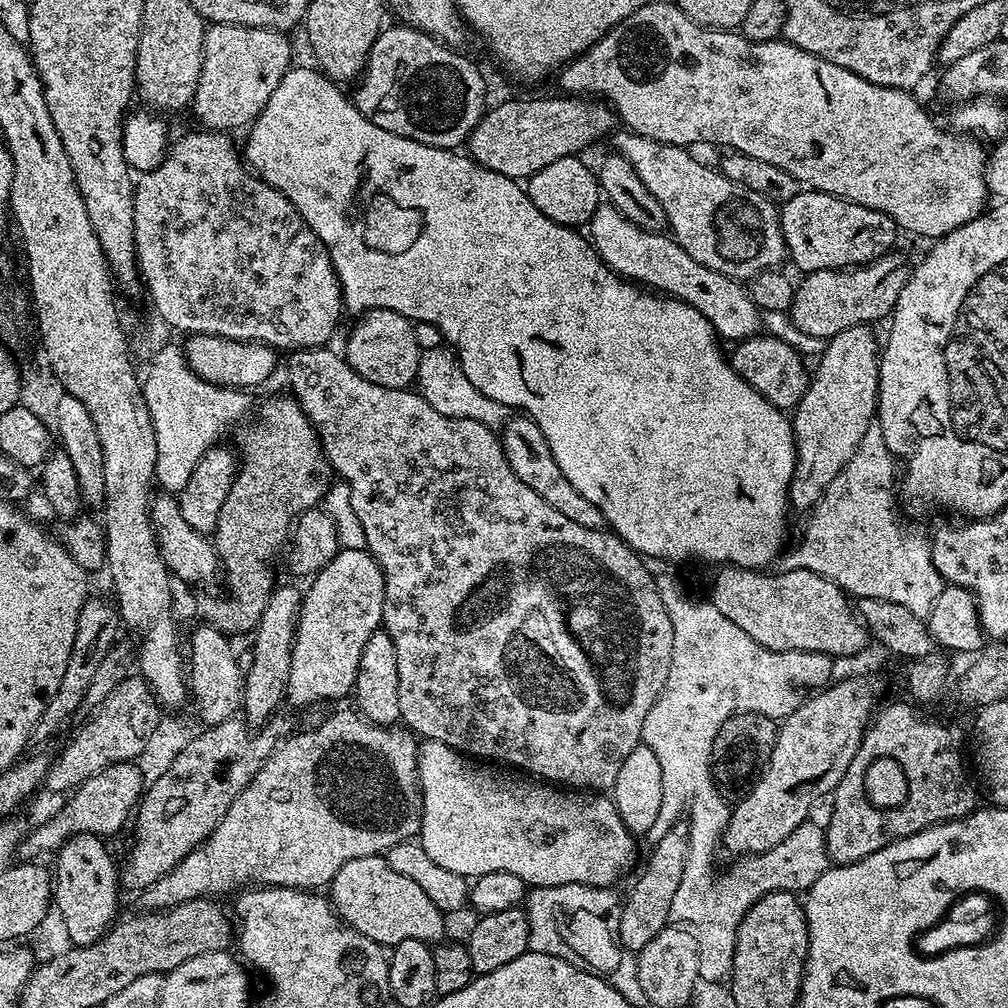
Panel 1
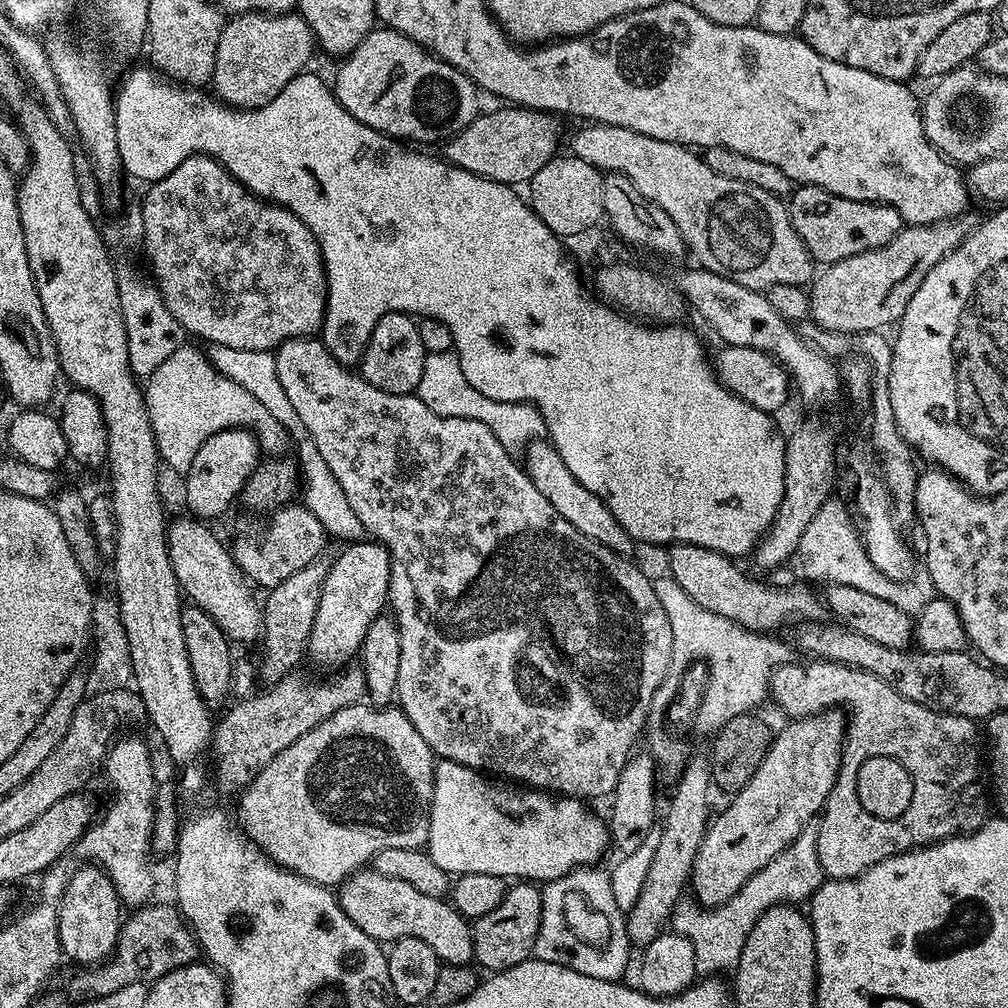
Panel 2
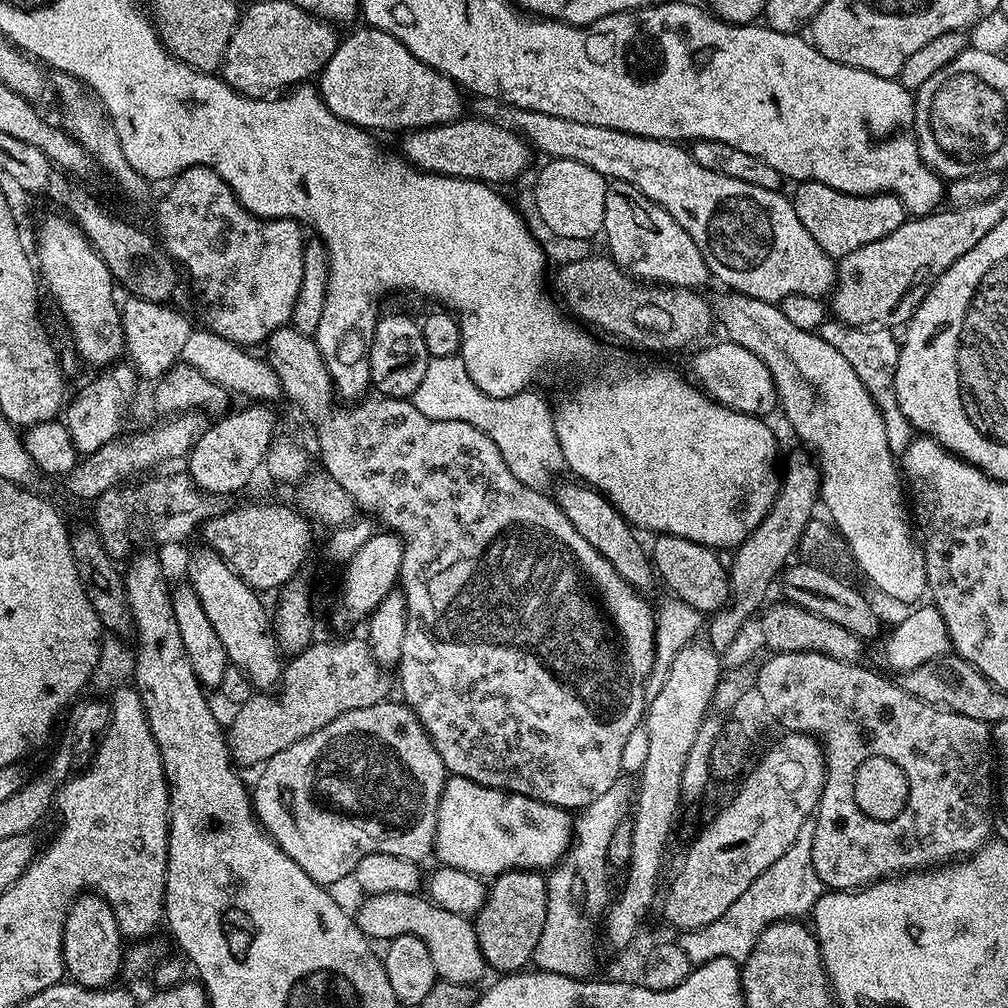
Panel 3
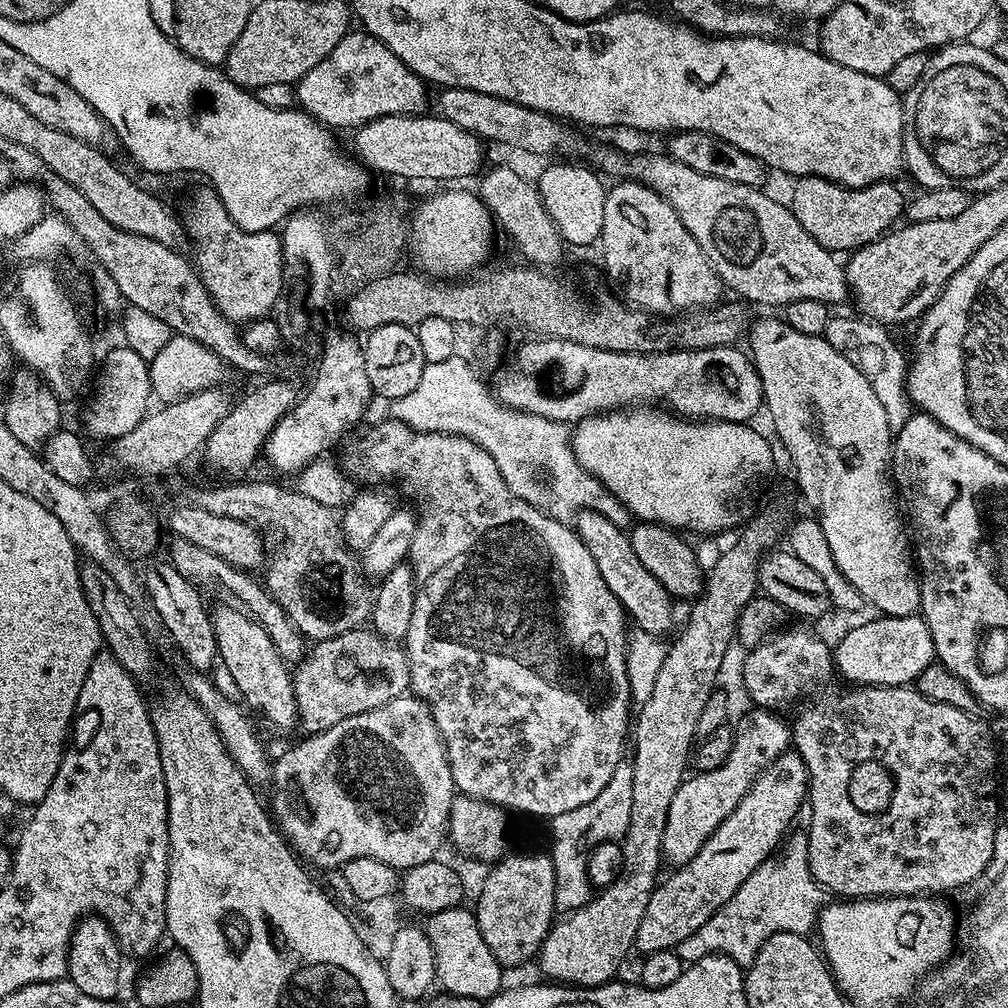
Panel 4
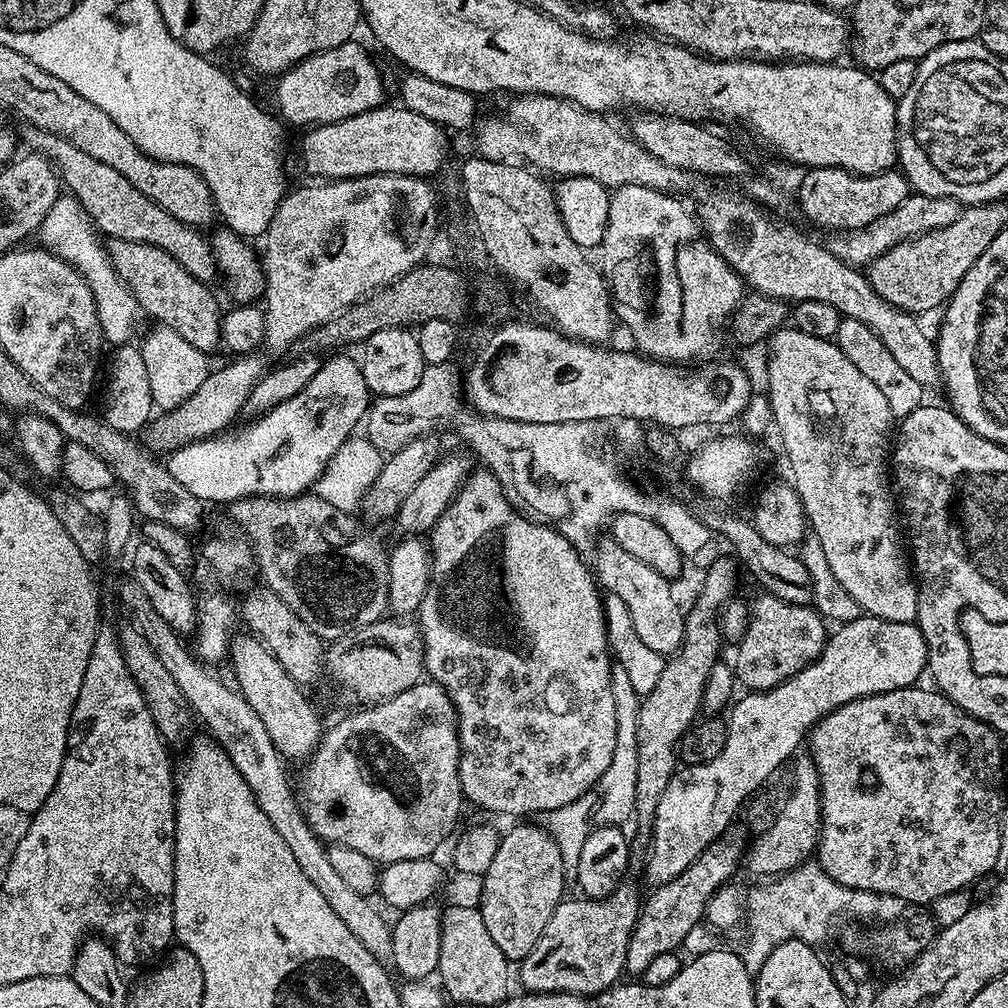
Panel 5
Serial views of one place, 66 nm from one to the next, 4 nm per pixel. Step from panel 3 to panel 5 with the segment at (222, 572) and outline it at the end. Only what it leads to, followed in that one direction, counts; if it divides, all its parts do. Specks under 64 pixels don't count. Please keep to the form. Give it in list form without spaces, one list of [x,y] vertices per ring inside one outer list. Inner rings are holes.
[[[251,634],[233,635],[230,645],[230,661],[232,660],[232,672],[236,675],[235,687],[238,689],[245,702],[262,718],[262,726],[266,726],[266,734],[274,742],[274,746],[280,752],[285,761],[307,761],[320,743],[322,727],[320,728],[320,716],[316,713],[311,702],[304,697],[305,689],[282,670],[278,660],[266,650],[266,646],[258,637]]]

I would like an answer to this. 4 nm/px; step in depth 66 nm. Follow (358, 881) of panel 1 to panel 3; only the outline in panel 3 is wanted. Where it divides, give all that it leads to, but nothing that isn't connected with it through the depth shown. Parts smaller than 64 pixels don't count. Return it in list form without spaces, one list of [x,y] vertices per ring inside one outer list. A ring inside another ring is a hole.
[[[387,892],[368,896],[354,919],[364,935],[373,941],[387,942],[395,936],[416,936],[426,942],[430,958],[434,958],[437,977],[449,984],[479,985],[486,973],[484,955],[478,946],[476,925],[469,917],[454,914],[454,910],[442,910],[427,895],[416,892]]]

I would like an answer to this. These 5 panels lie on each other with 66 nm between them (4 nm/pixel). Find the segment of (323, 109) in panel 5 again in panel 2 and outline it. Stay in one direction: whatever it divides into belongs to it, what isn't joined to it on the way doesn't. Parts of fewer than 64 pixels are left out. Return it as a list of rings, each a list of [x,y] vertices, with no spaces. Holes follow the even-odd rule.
[[[383,26],[373,28],[367,38],[363,40],[349,56],[341,59],[339,64],[340,69],[336,72],[336,84],[334,80],[334,91],[338,98],[338,102],[347,110],[347,112],[350,113],[351,116],[358,118],[358,122],[362,122],[366,126],[370,126],[374,130],[378,130],[382,134],[391,136],[401,142],[417,140],[417,142],[412,142],[415,142],[420,146],[428,146],[424,144],[436,143],[439,145],[441,142],[447,142],[451,136],[458,135],[458,133],[460,133],[460,131],[462,131],[466,126],[470,126],[470,122],[475,120],[478,115],[478,109],[476,109],[476,96],[478,97],[478,89],[475,82],[466,74],[462,74],[462,70],[458,70],[454,66],[450,66],[445,62],[445,60],[438,58],[432,52],[426,51],[418,42],[414,42],[410,38],[406,38],[406,34],[395,32],[393,28],[385,28]]]

